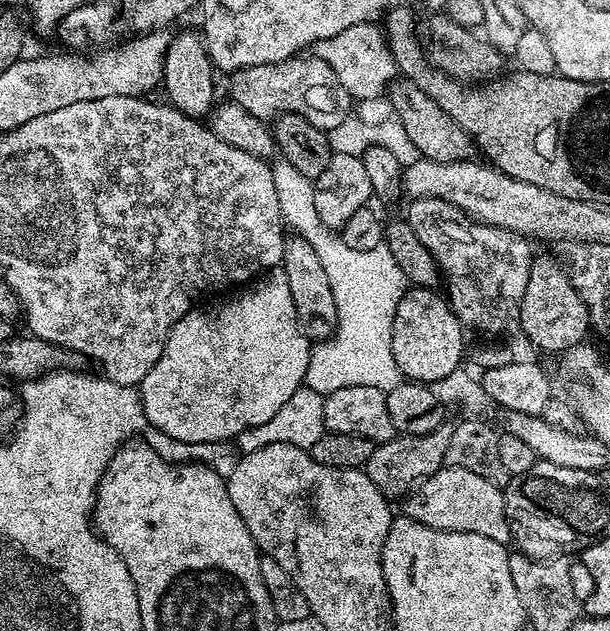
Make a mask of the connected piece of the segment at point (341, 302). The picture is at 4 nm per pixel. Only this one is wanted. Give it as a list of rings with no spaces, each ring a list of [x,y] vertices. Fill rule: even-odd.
[[[279,157],[272,169],[283,223],[289,229],[291,226],[294,229],[291,231],[305,240],[316,256],[320,256],[320,264],[324,272],[328,272],[328,282],[341,323],[333,338],[313,347],[305,385],[323,396],[333,390],[353,386],[367,386],[383,392],[396,388],[404,376],[392,352],[392,336],[396,308],[408,289],[404,272],[385,244],[368,252],[356,252],[356,248],[345,246],[337,233],[327,230],[316,212],[313,181],[296,172],[286,158]],[[365,318],[370,318],[374,326],[353,326],[353,322],[362,322]]]

